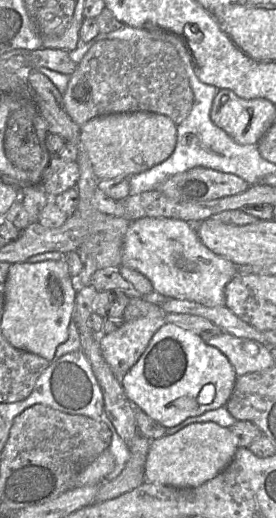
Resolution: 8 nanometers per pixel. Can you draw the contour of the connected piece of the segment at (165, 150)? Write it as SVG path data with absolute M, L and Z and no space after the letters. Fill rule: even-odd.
M145 111L95 117L80 126L83 144L97 178L130 178L168 159L177 143L177 124L168 116Z

